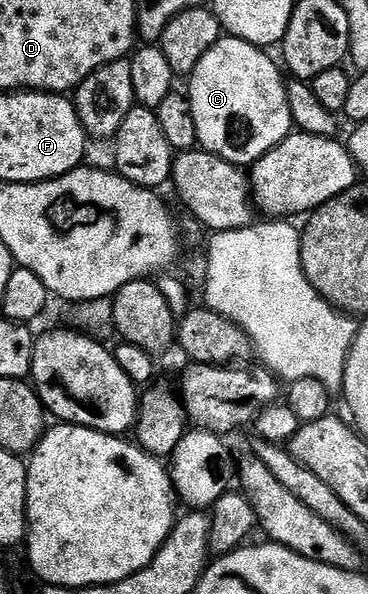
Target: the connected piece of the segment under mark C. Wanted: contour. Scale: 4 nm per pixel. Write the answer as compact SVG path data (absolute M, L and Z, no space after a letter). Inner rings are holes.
M223 36L199 60L195 72L188 75L187 97L195 116L195 132L200 149L219 156L242 168L252 167L267 152L271 152L284 138L289 137L295 123L289 107L286 79L281 79L277 66L268 58L266 51L238 38Z

